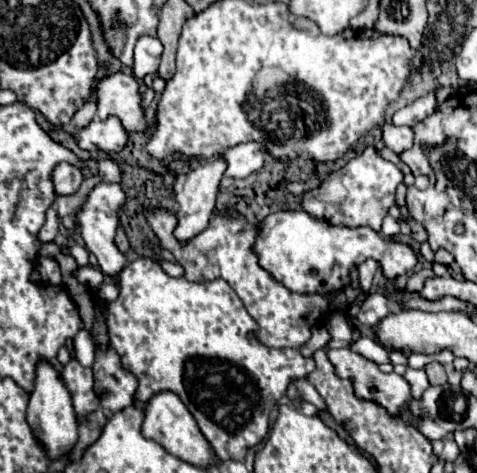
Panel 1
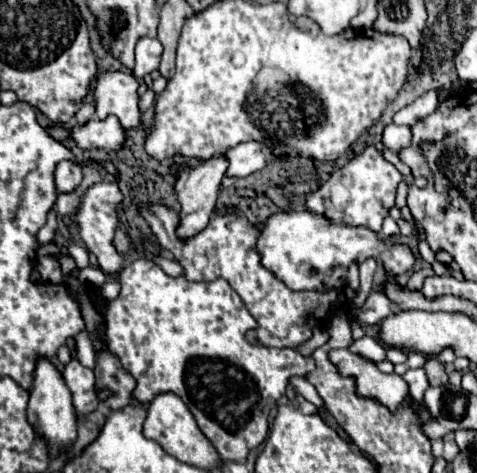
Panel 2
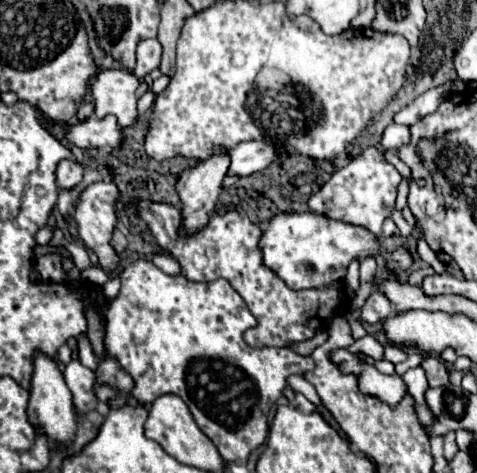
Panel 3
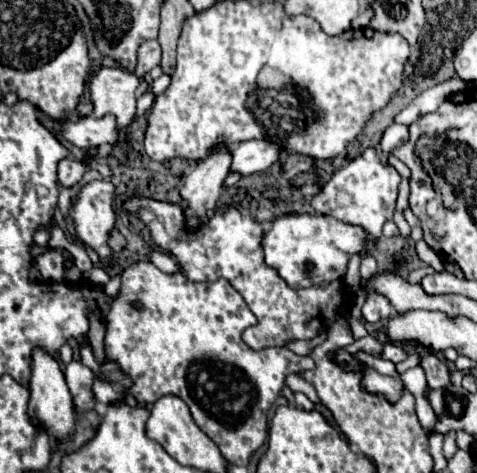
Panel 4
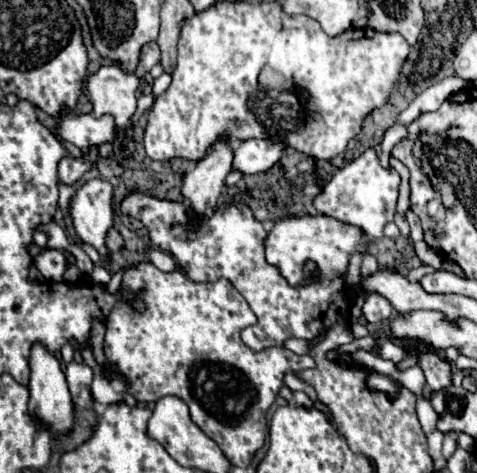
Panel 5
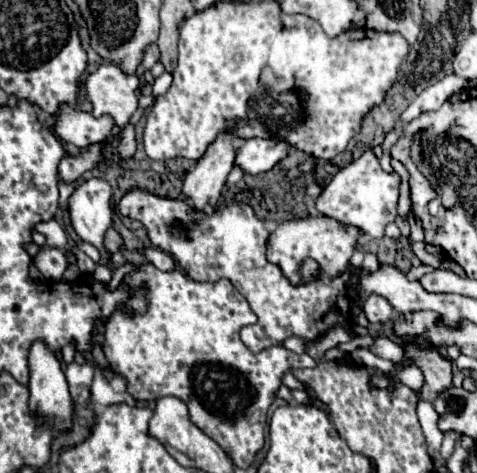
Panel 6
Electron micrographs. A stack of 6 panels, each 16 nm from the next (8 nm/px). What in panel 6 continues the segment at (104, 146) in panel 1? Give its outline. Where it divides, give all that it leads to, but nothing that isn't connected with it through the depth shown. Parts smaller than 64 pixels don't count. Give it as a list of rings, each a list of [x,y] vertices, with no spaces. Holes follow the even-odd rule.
[[[62,104],[56,114],[56,134],[78,148],[88,148],[92,144],[112,142],[112,116],[94,118],[88,112],[80,112],[68,104]]]

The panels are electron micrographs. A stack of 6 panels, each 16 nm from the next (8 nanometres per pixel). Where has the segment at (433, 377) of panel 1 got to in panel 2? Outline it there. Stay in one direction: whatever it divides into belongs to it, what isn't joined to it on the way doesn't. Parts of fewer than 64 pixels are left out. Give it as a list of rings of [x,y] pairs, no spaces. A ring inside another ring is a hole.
[[[432,360],[432,362],[428,362],[428,364],[424,366],[424,370],[426,370],[426,374],[428,374],[430,386],[442,386],[442,384],[448,384],[448,376],[446,376],[444,366],[442,366],[440,362]]]

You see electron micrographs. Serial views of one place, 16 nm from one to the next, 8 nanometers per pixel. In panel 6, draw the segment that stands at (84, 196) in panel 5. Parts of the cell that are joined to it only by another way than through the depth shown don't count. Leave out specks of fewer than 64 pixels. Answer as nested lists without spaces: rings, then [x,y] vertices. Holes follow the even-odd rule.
[[[92,178],[84,184],[80,184],[74,194],[70,196],[70,218],[72,218],[72,226],[76,230],[76,234],[98,248],[98,252],[106,252],[104,248],[104,234],[106,230],[112,226],[112,186],[108,182],[104,182],[102,178]]]

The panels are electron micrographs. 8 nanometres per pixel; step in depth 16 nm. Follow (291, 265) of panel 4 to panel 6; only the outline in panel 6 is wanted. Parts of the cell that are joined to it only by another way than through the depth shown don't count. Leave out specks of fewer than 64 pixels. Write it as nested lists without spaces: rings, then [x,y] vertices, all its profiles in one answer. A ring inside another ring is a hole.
[[[328,216],[318,218],[298,218],[298,220],[284,220],[276,226],[276,230],[270,232],[266,242],[266,258],[270,264],[276,264],[282,274],[290,280],[290,284],[298,286],[302,284],[300,266],[306,258],[312,258],[320,266],[320,274],[326,278],[336,278],[346,272],[346,266],[350,262],[350,256],[354,254],[360,240],[360,230],[352,226],[344,226],[338,220],[332,220]]]

